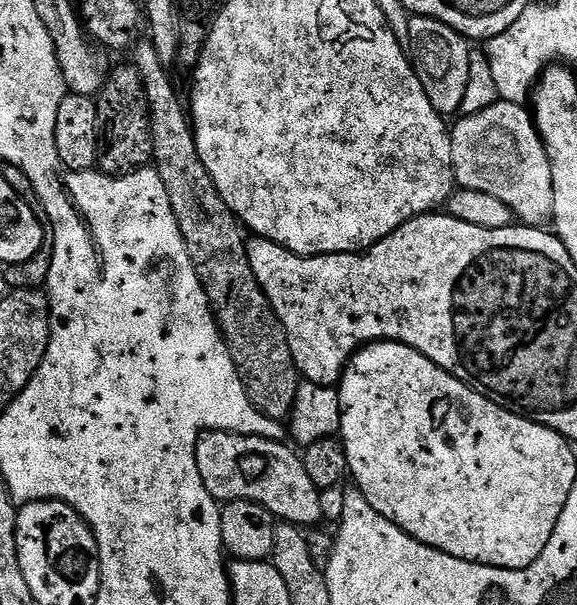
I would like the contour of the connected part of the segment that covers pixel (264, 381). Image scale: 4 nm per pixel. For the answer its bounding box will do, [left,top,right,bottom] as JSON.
[132,39,300,422]

